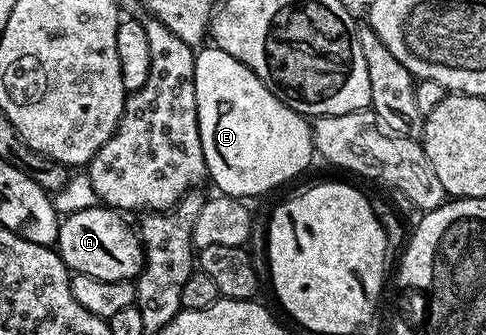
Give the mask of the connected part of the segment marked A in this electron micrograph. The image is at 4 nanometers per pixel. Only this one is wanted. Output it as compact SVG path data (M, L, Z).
M104 204L92 206L83 212L64 215L57 227L55 249L67 269L73 274L95 276L95 280L128 282L136 279L137 275L141 273L141 265L145 263L145 250L141 246L138 231L134 227L132 230L121 218L124 217L118 211Z

